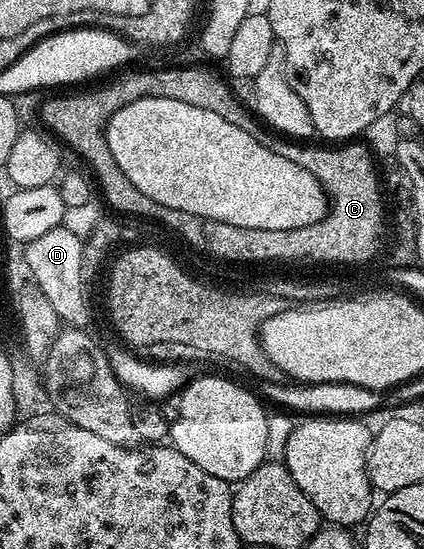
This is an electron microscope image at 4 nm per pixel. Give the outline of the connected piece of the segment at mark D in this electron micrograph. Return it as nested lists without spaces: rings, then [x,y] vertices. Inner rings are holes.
[[[61,227],[45,232],[38,239],[25,242],[24,252],[31,267],[33,284],[37,285],[44,299],[52,303],[59,322],[78,327],[86,317],[86,293],[81,277],[81,251],[83,238]]]

